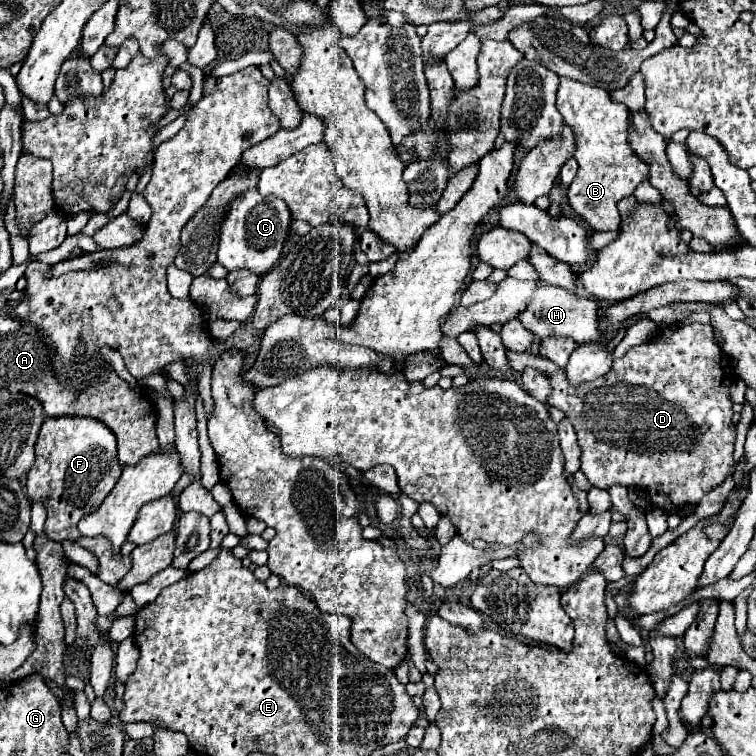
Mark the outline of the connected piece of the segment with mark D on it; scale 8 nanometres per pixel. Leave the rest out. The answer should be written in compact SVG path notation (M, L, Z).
M710 324L660 328L650 342L628 350L624 358L614 362L608 374L594 382L586 382L586 386L570 386L564 370L542 356L508 352L508 360L514 372L522 372L526 366L532 366L550 374L550 406L560 408L566 414L566 420L574 426L582 448L580 470L596 488L606 490L614 484L626 488L640 486L654 508L672 514L674 510L678 512L688 504L700 502L734 470L736 426L732 424L734 402L730 398L730 386L736 382L736 374L722 348L714 342Z

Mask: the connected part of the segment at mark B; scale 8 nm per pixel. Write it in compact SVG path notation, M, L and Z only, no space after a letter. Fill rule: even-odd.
M560 78L556 106L564 116L566 126L574 132L576 144L574 158L578 162L578 172L568 186L568 204L592 230L618 230L618 202L632 196L638 184L650 180L648 164L636 156L628 142L630 110L624 104L614 102L606 90L568 78Z

